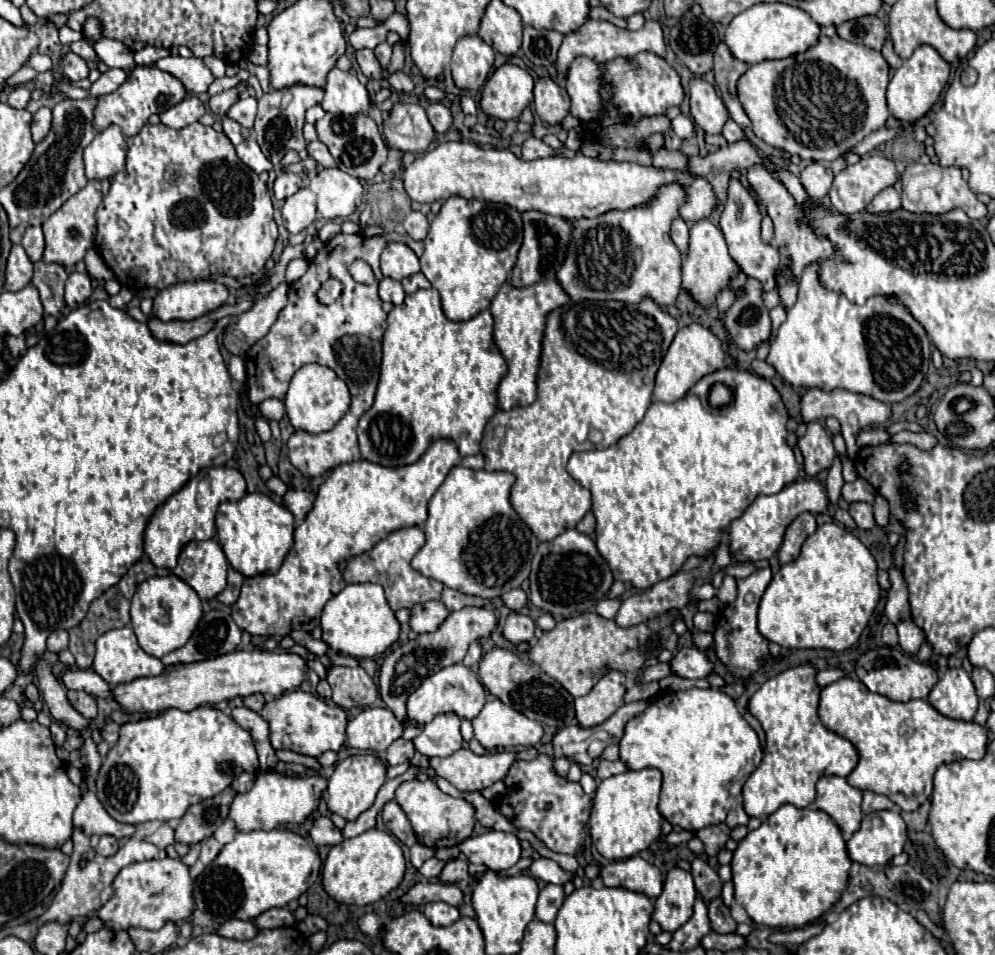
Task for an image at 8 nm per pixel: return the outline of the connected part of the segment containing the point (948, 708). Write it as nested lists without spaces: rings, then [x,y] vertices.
[[[964,668],[948,670],[930,690],[928,702],[944,716],[972,720],[978,710],[978,696],[970,674]]]

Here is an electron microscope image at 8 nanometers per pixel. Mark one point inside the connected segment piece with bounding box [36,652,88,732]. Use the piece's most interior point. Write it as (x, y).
(53, 693)

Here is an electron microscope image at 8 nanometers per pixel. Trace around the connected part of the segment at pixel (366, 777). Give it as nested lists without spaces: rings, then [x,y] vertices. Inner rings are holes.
[[[374,754],[350,756],[336,764],[334,774],[328,780],[328,788],[324,794],[326,806],[330,812],[342,816],[344,820],[356,820],[362,812],[372,808],[374,798],[384,782],[386,782],[386,766],[378,756],[374,756]]]

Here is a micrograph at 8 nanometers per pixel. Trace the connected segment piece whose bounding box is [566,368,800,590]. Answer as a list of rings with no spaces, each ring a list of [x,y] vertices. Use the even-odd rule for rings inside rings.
[[[724,368],[720,372],[712,372],[708,376],[704,376],[682,400],[672,402],[672,404],[664,404],[664,402],[652,402],[650,408],[646,410],[646,416],[636,424],[636,428],[626,434],[624,438],[620,438],[616,444],[602,448],[602,450],[590,450],[590,452],[574,452],[568,460],[568,472],[574,480],[578,480],[584,488],[590,490],[592,494],[592,512],[598,518],[596,522],[596,548],[600,552],[600,556],[604,556],[604,560],[608,562],[614,580],[620,582],[630,582],[634,588],[650,588],[662,580],[668,580],[670,576],[678,574],[682,570],[682,566],[688,562],[688,558],[698,556],[698,558],[708,558],[724,540],[724,536],[728,534],[730,524],[740,518],[744,514],[744,510],[748,508],[748,504],[760,496],[760,494],[776,494],[780,492],[784,486],[792,484],[800,472],[800,466],[796,462],[796,456],[792,452],[792,448],[786,444],[786,422],[788,422],[788,412],[784,408],[784,402],[780,398],[780,394],[776,392],[776,388],[762,376],[756,376],[752,372],[746,370],[736,370],[736,368]],[[716,384],[722,384],[730,398],[726,402],[710,402],[710,392]]]

